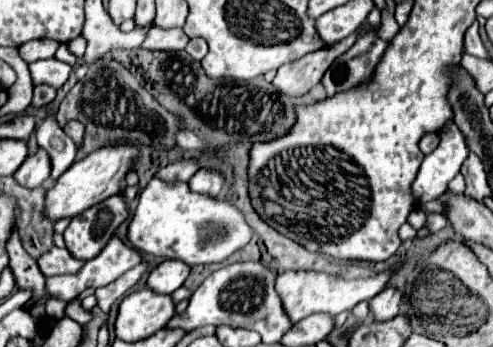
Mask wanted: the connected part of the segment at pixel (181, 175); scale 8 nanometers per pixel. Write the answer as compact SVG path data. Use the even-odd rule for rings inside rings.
M179 161L179 163L171 163L171 165L163 167L163 169L159 169L155 173L155 177L161 179L161 181L167 181L167 183L177 183L177 181L187 183L197 169L199 167L193 161Z

